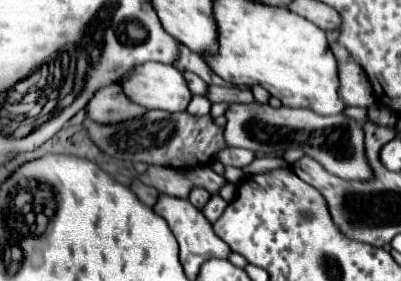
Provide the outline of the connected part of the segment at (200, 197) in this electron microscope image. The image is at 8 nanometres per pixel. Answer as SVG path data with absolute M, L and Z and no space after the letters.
M193 187L191 193L189 193L189 201L191 201L197 209L201 209L201 207L209 201L209 197L211 197L211 193L209 193L207 189L203 189L203 187Z

